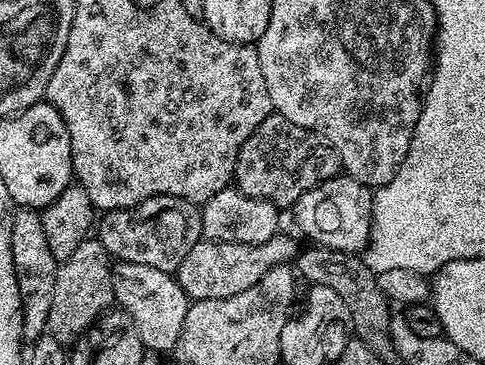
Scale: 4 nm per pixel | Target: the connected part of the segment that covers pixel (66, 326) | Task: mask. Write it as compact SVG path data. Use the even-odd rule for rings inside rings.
M87 236L56 272L56 292L52 292L52 312L48 312L49 333L64 344L73 343L111 309L113 302L112 257L97 237Z

